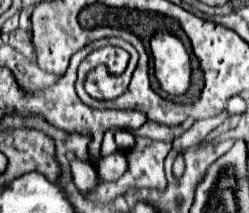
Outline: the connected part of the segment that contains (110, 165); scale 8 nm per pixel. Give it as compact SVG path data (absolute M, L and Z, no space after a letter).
M125 154L103 156L103 160L97 164L97 168L99 168L99 180L114 181L126 172L127 158L125 158Z

